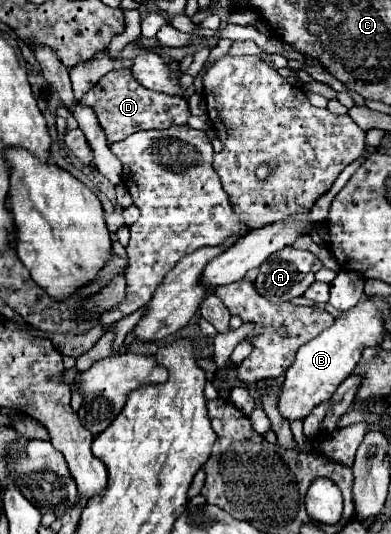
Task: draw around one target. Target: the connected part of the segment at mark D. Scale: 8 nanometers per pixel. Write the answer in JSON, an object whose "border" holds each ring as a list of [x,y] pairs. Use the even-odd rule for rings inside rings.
{"border":[[[131,69],[109,71],[99,83],[99,87],[89,89],[83,97],[83,105],[91,105],[95,115],[107,135],[109,143],[121,141],[141,129],[167,129],[173,125],[185,125],[189,119],[189,105],[183,97],[171,97],[165,93],[149,91],[133,77]],[[91,101],[91,103],[89,103]]]}

